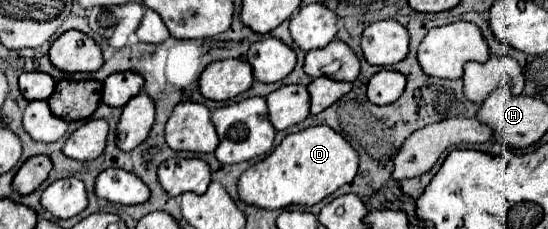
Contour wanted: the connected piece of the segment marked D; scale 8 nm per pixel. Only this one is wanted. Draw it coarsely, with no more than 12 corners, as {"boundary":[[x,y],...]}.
{"boundary":[[332,127],[290,133],[238,183],[262,209],[316,205],[358,173]]}

